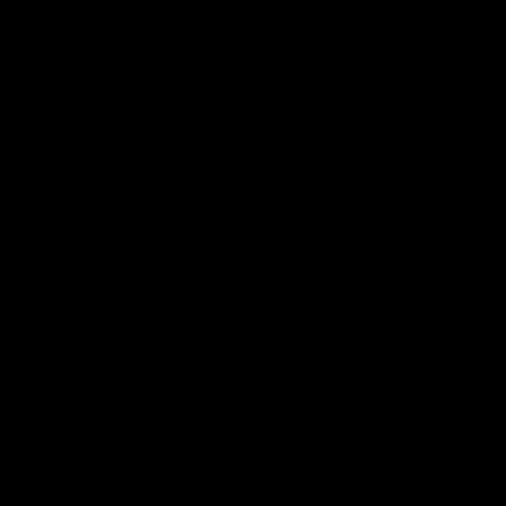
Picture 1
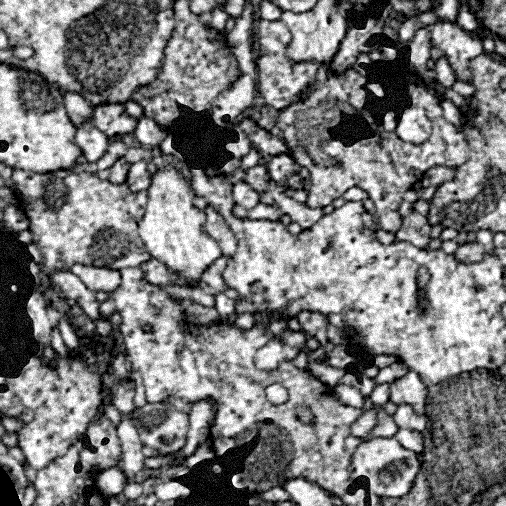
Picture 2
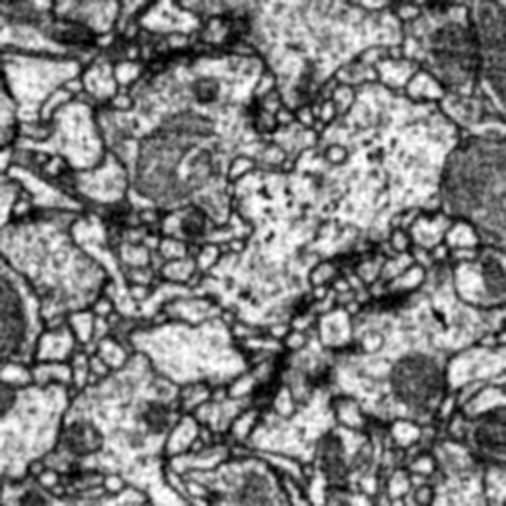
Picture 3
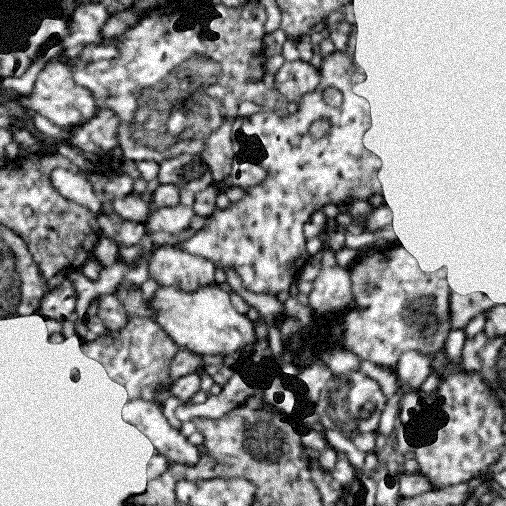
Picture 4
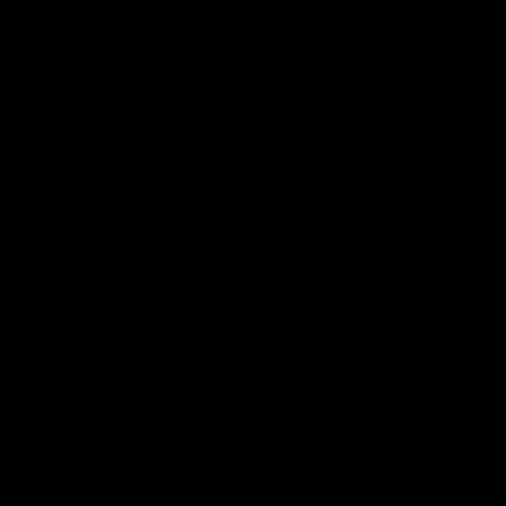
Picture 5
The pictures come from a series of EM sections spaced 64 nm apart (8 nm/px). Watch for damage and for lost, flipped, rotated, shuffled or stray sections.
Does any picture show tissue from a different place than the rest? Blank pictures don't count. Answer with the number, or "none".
none

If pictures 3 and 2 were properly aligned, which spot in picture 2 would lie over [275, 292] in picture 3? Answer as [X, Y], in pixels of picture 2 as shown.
[274, 287]

